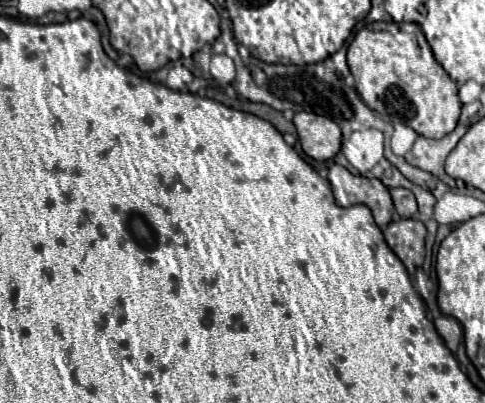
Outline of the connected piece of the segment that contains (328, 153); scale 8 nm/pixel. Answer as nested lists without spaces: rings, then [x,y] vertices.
[[[303,111],[295,113],[293,123],[297,127],[301,147],[309,157],[317,161],[329,161],[341,149],[341,129],[335,121]]]

